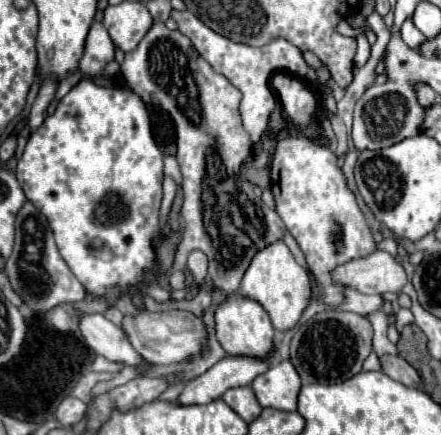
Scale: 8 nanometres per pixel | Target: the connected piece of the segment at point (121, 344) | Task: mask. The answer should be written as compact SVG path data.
M100 313L82 315L80 331L86 339L86 345L96 355L112 363L124 363L126 367L138 367L146 363L144 359L140 359L140 355L136 355L136 349L132 347L132 343L128 343L124 331Z

